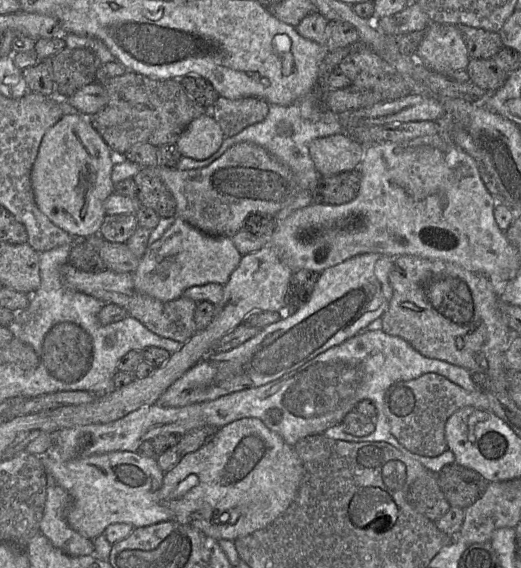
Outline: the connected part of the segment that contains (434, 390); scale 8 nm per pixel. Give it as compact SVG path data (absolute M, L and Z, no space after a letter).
M434 373L396 382L384 397L384 412L391 434L406 449L425 457L439 456L448 449L445 440L446 421L457 410L469 406L490 410L488 396L484 391L467 391Z

